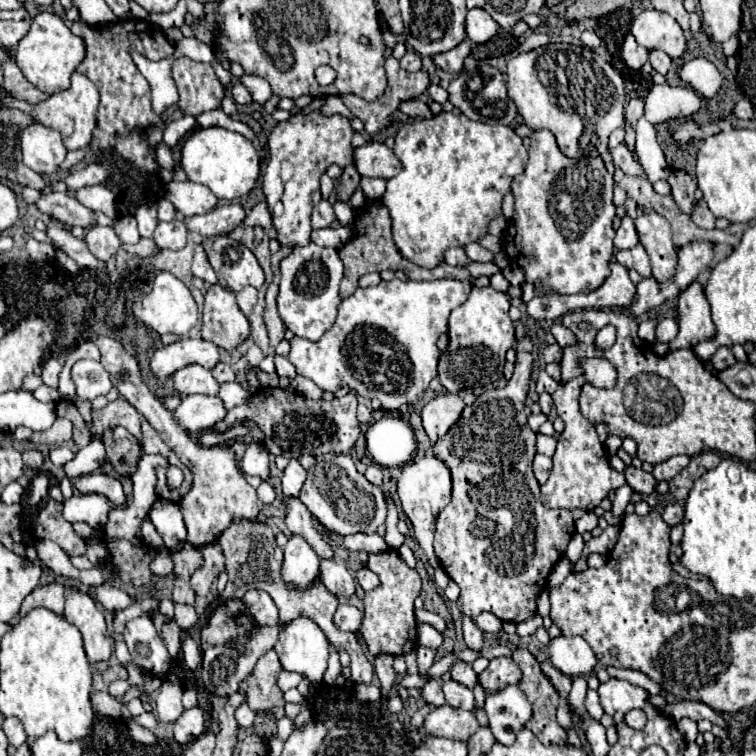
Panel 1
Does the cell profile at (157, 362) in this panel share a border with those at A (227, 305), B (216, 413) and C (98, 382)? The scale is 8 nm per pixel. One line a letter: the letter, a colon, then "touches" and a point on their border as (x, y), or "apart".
A: touches (213, 343)
B: apart
C: apart

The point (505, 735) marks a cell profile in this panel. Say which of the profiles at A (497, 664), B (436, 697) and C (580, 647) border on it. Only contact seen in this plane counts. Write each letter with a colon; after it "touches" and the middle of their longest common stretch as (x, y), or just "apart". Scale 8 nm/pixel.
A: touches (503, 688)
B: apart
C: apart

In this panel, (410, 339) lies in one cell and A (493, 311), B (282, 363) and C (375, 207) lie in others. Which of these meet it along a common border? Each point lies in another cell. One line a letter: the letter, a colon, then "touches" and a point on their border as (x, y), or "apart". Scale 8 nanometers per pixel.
A: touches (456, 307)
B: touches (292, 364)
C: touches (438, 278)

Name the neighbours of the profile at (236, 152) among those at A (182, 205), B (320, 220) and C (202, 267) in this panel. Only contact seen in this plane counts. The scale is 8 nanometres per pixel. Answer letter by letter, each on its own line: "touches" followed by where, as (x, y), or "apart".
A: touches (207, 187)
B: apart
C: apart

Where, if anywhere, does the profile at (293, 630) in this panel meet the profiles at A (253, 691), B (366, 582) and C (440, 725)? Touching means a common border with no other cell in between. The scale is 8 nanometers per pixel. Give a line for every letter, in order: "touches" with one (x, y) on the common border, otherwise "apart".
A: touches (278, 659)
B: apart
C: apart

